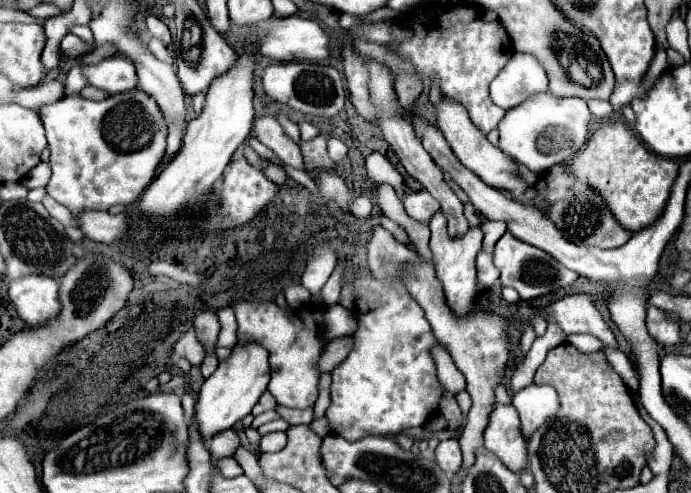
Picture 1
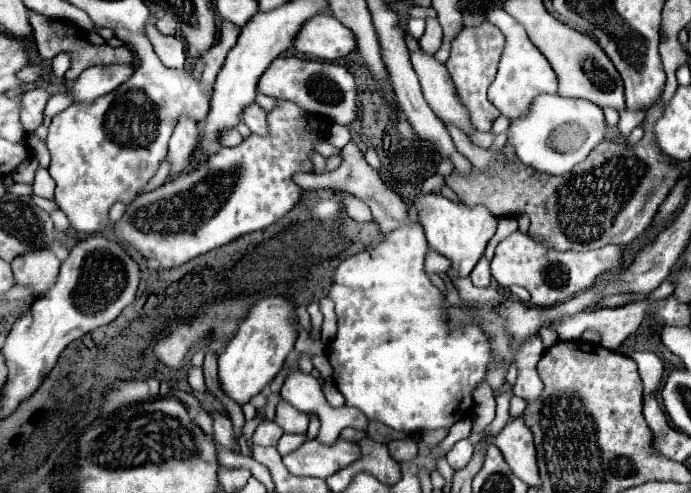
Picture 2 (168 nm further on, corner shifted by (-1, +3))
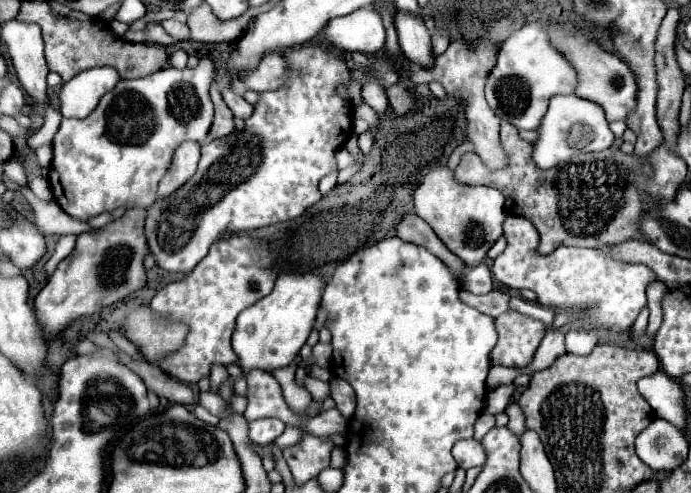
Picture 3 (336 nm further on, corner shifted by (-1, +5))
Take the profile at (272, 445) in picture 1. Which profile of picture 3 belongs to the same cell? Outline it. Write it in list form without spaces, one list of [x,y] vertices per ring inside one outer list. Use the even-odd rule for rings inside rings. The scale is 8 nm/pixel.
[[[255,419],[249,423],[249,439],[259,445],[273,443],[285,431],[285,423],[281,419]]]

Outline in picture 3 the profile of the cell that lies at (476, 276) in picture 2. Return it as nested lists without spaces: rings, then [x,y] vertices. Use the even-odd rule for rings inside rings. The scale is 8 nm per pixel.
[[[479,263],[465,273],[465,289],[475,293],[475,295],[483,295],[483,293],[489,293],[493,289],[491,271],[485,263]]]

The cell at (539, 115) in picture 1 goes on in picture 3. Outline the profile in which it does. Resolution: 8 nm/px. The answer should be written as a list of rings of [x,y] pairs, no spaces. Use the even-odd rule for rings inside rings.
[[[555,95],[549,101],[549,111],[541,121],[539,141],[535,143],[533,159],[541,169],[551,169],[559,163],[565,163],[579,151],[605,151],[609,145],[613,145],[613,141],[615,135],[609,129],[605,111],[597,103],[591,103],[577,95]]]

